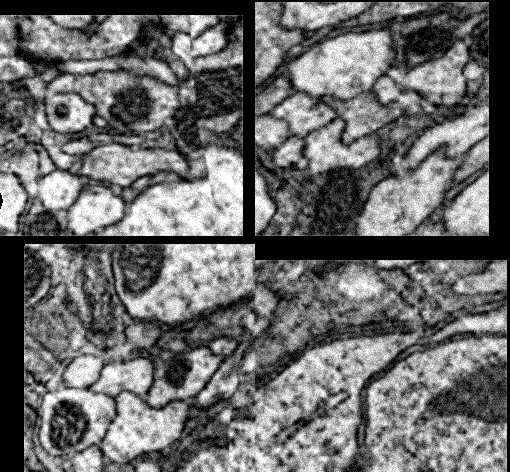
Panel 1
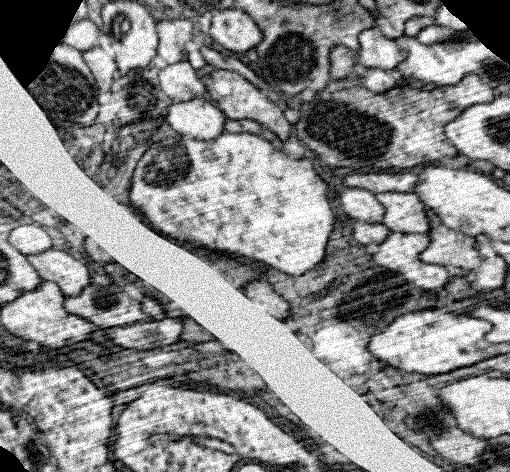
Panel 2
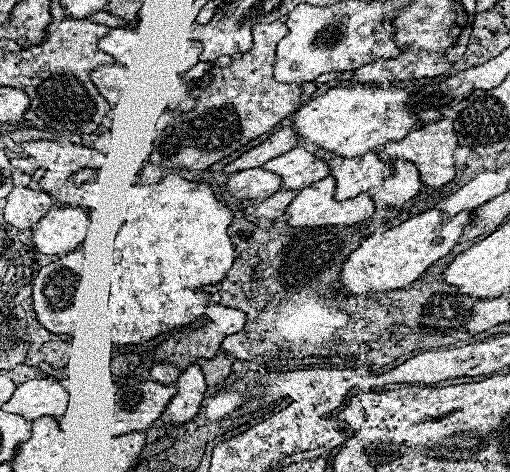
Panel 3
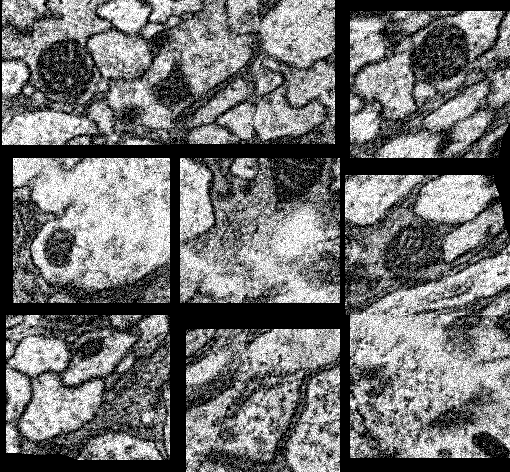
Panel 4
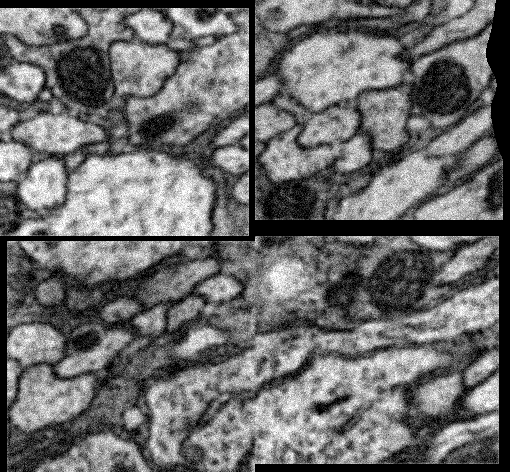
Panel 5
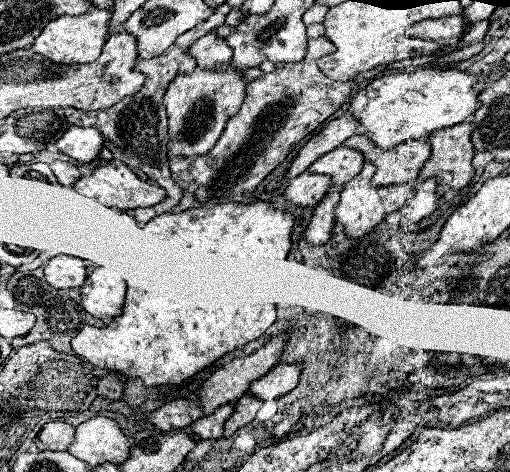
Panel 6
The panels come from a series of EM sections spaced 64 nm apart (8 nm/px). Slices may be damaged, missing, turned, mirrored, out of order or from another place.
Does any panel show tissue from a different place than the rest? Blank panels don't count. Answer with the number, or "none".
none

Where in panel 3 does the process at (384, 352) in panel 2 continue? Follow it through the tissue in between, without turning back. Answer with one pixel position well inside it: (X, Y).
(392, 259)

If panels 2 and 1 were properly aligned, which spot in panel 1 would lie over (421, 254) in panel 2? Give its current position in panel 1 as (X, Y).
(348, 135)

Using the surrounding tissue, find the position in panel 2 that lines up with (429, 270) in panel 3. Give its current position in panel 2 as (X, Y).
(453, 374)

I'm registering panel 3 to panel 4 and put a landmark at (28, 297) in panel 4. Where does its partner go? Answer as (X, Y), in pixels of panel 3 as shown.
(28, 336)

